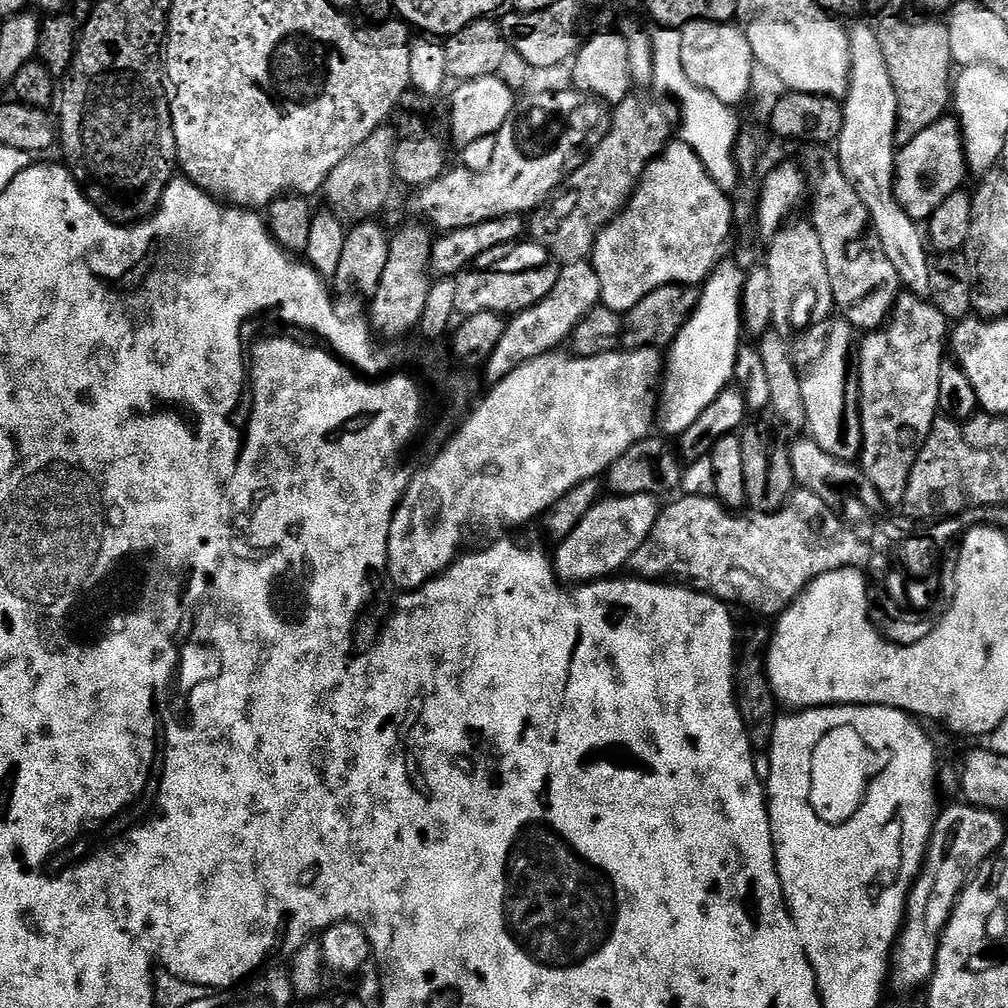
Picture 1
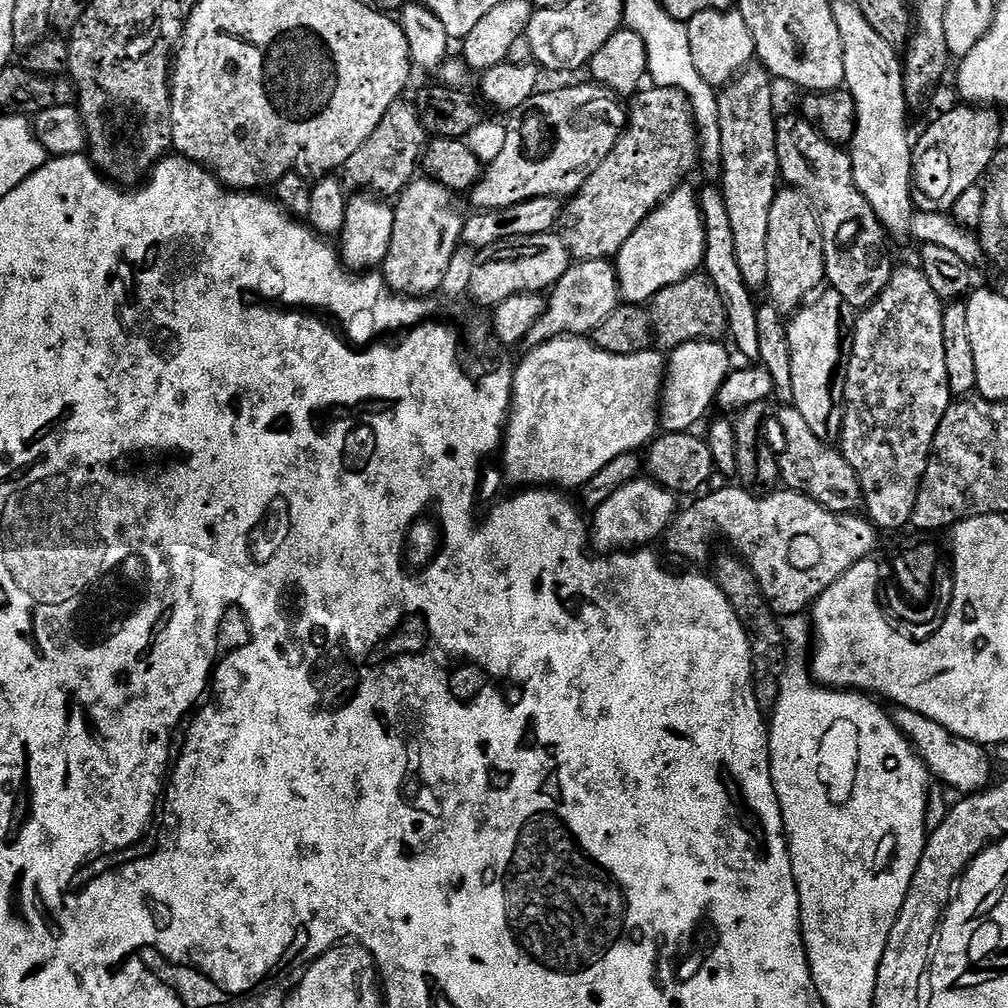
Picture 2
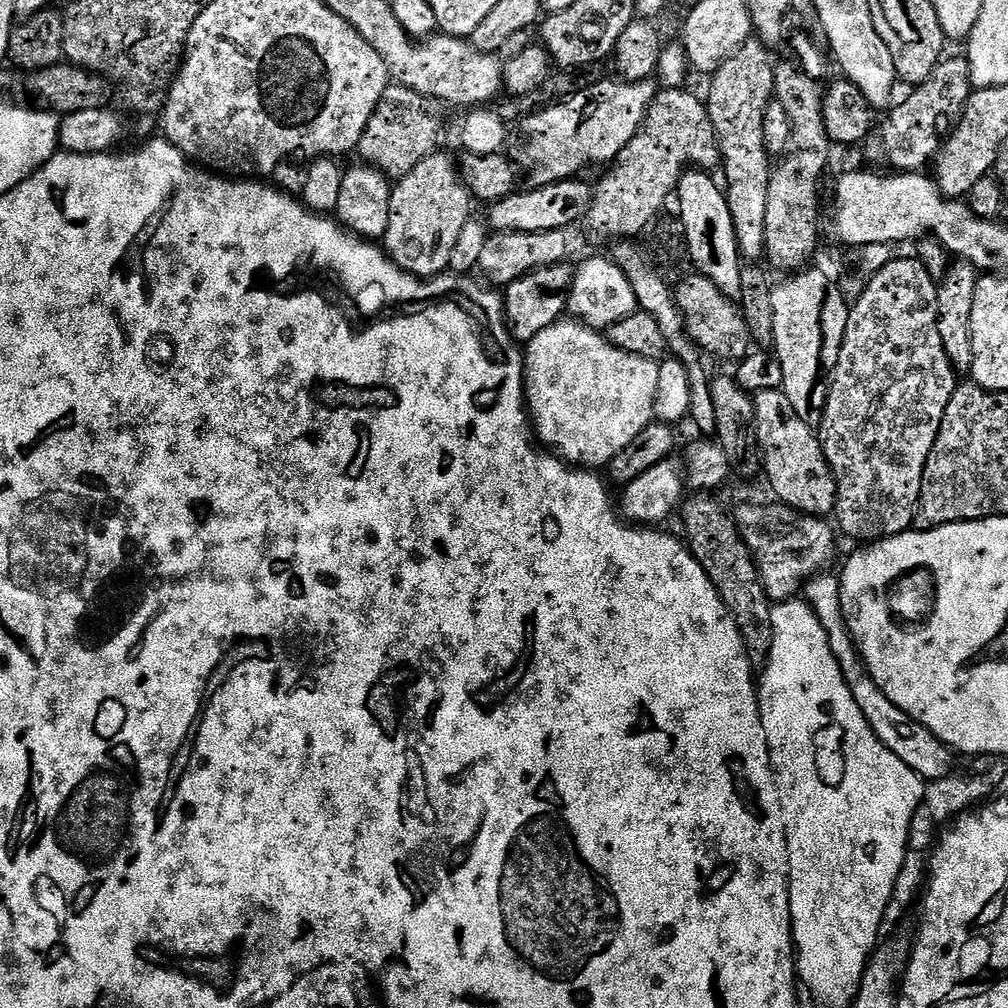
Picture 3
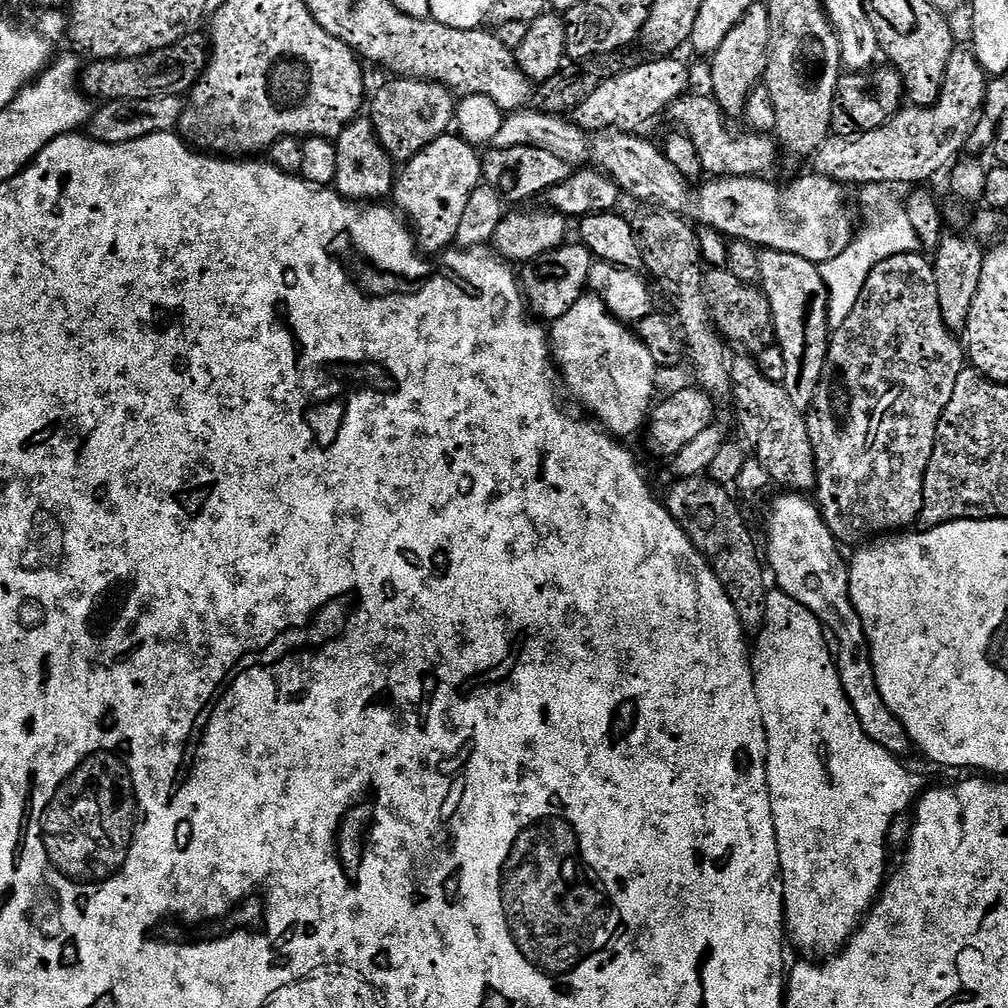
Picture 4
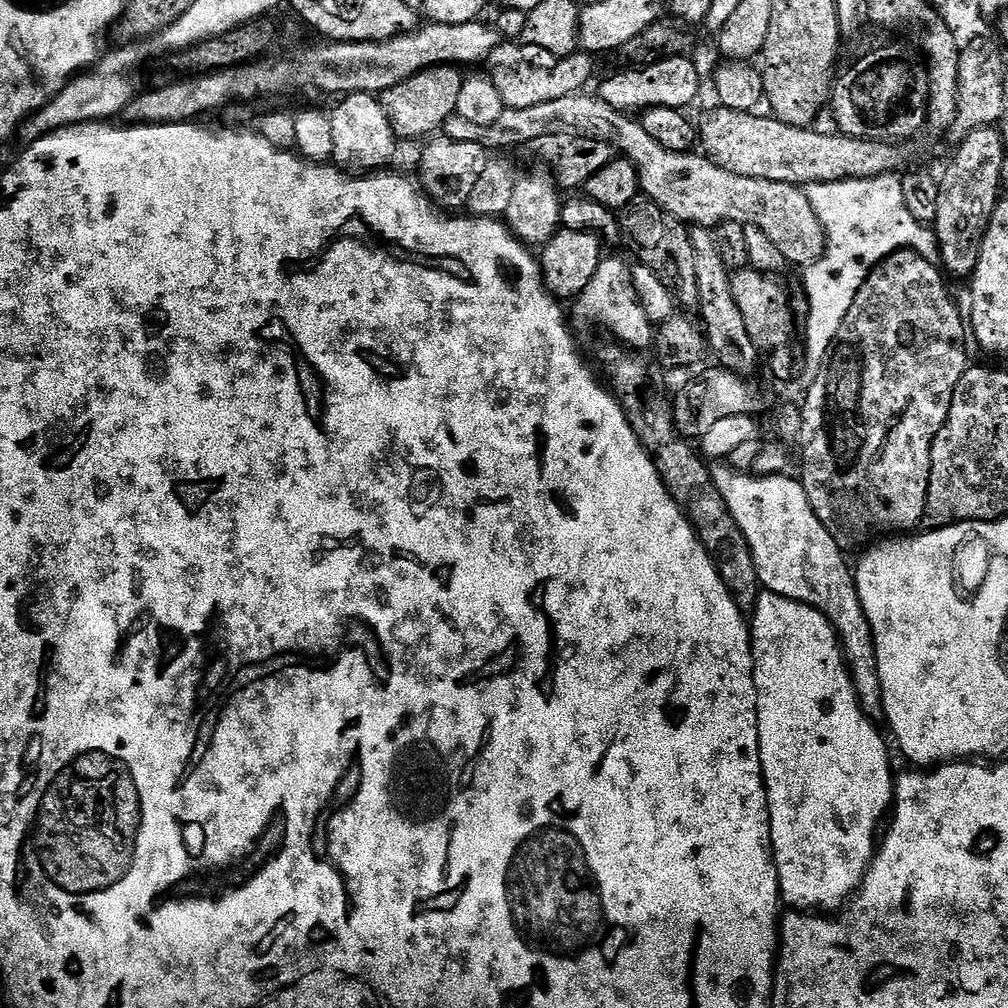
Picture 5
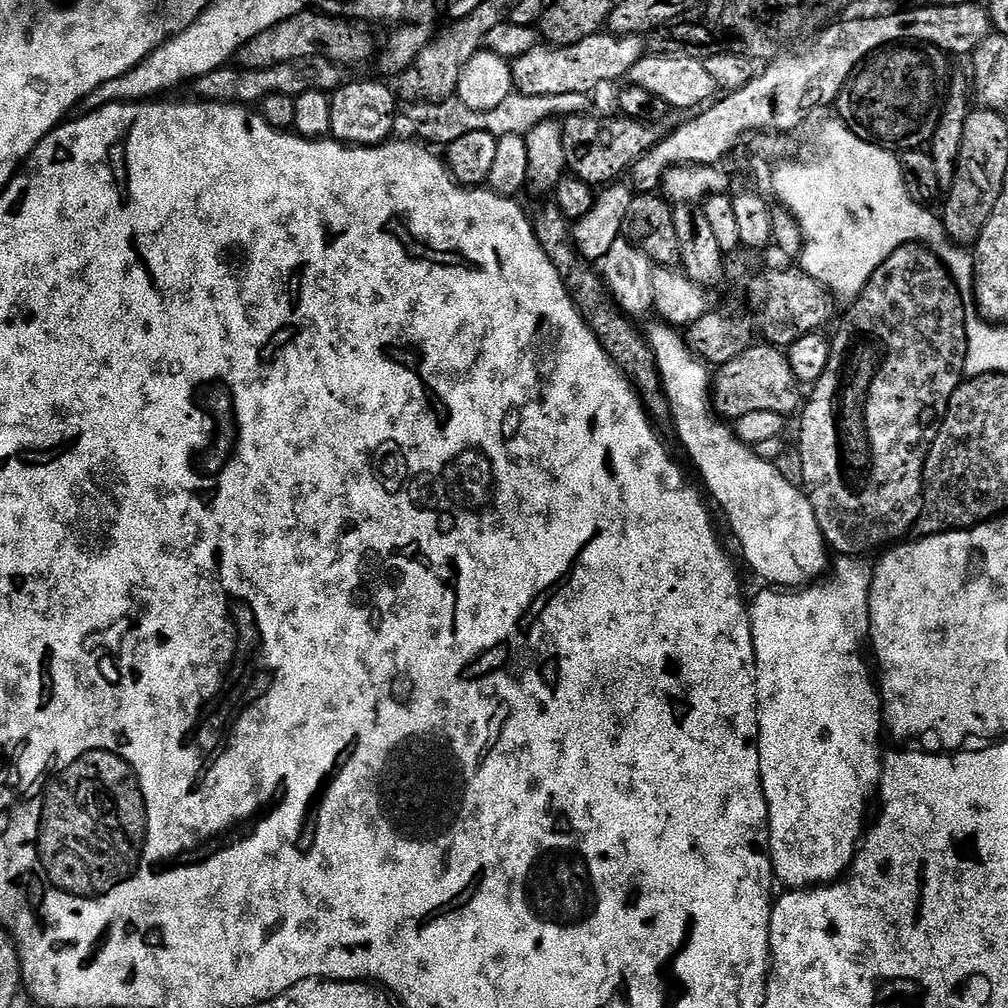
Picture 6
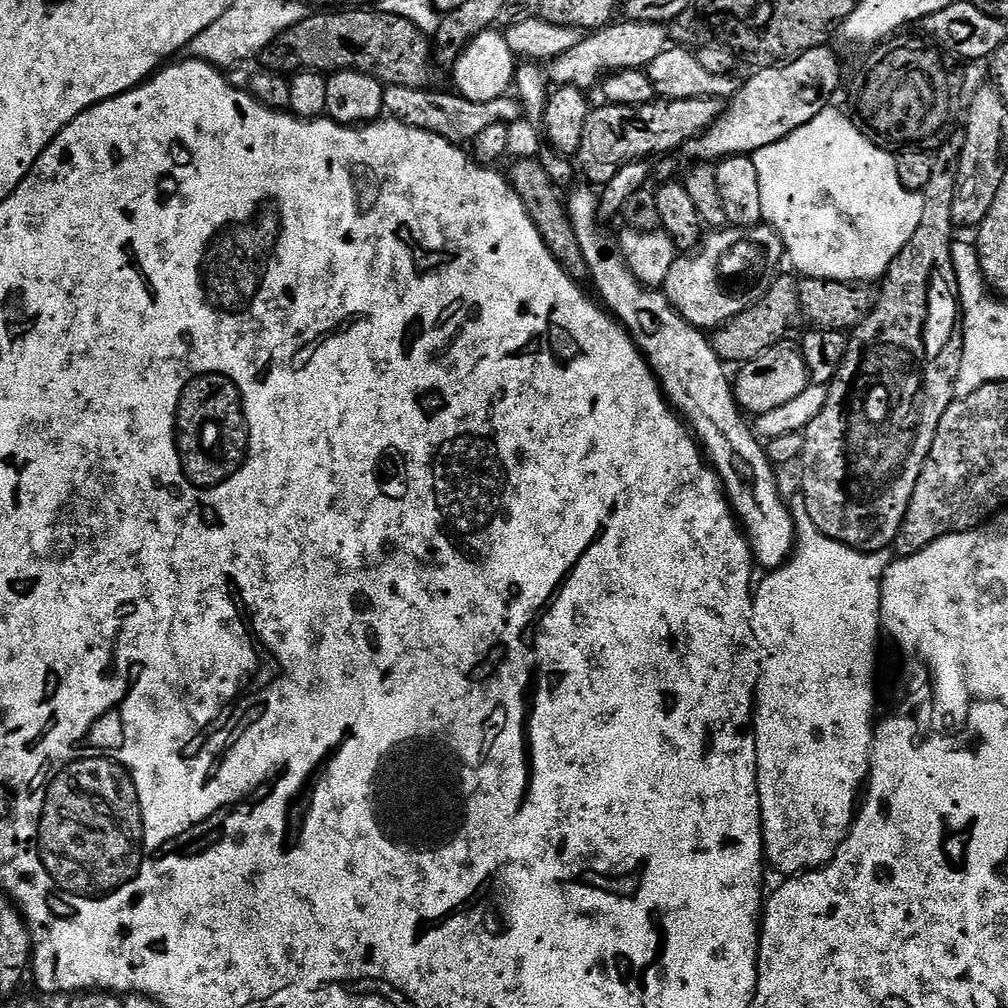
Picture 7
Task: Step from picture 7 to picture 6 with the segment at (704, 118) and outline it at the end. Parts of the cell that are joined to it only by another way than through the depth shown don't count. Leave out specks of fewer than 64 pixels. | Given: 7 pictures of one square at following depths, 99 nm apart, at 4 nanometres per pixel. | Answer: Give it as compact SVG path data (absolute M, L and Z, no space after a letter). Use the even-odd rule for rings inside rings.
M577 114L563 121L564 145L566 146L567 171L573 177L591 186L607 186L631 169L642 154L655 146L658 133L651 123L643 119L632 120L629 116L615 114L599 120L593 114Z

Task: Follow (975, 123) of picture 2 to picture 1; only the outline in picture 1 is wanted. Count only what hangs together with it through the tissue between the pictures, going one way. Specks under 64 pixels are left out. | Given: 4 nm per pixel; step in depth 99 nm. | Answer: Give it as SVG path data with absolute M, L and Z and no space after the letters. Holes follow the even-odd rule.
M945 118L926 126L915 138L899 149L896 157L896 197L901 202L909 202L912 218L917 222L927 221L929 216L950 198L950 194L961 191L960 184L966 177L964 158L964 138L960 135L960 122L955 118Z

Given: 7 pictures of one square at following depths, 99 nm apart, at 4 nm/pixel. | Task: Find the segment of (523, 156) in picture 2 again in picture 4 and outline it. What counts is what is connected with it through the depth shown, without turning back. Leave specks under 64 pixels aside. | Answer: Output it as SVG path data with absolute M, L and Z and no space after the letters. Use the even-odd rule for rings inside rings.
M652 58L634 70L626 70L617 77L610 78L598 86L594 94L581 102L574 111L574 123L585 132L603 132L615 130L618 132L635 133L643 124L648 124L659 112L667 113L675 100L689 91L688 68L679 58Z

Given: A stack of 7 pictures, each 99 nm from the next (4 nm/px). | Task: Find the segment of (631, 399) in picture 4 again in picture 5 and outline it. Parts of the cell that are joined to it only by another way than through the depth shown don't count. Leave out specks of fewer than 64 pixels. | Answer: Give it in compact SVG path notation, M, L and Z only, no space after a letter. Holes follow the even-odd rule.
M610 255L598 266L593 280L575 301L576 320L580 324L601 324L608 332L613 332L620 344L633 350L648 350L654 344L654 325L652 319L641 306L633 283L634 272L624 260Z

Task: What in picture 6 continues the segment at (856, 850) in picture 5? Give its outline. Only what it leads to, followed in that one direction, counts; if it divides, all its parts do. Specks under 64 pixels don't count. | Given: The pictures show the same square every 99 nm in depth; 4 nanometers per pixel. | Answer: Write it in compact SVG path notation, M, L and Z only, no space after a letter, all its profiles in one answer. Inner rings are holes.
M840 556L837 561L827 578L795 590L764 590L768 592L758 593L753 600L750 600L748 608L748 617L752 623L754 650L756 651L756 713L758 714L756 745L760 759L760 781L768 803L768 850L772 854L772 870L775 879L779 883L781 880L785 884L783 887L788 890L799 890L809 886L827 886L839 881L847 873L848 867L852 865L852 859L856 856L856 849L860 847L862 837L866 832L864 811L868 808L868 799L874 796L880 783L882 705L873 673L872 676L868 673L868 664L864 661L866 633L870 628L868 599L870 598L872 574L869 565L859 564L861 562L859 559Z

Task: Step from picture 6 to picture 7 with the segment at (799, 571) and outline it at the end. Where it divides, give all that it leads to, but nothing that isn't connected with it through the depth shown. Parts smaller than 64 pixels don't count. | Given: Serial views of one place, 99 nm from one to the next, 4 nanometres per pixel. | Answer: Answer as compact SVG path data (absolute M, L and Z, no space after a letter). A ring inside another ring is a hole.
M588 186L578 187L573 187L566 196L568 217L574 226L578 246L582 246L582 258L586 258L588 280L596 287L595 295L624 325L624 331L652 367L652 375L659 380L669 405L683 417L706 453L748 538L755 563L759 567L761 564L764 570L782 567L796 546L796 523L792 521L791 507L780 497L780 488L776 485L777 469L768 461L765 445L753 425L744 421L745 413L736 403L729 369L718 358L711 339L682 319L663 291L641 284L629 270L613 237L611 240L604 233L597 193Z

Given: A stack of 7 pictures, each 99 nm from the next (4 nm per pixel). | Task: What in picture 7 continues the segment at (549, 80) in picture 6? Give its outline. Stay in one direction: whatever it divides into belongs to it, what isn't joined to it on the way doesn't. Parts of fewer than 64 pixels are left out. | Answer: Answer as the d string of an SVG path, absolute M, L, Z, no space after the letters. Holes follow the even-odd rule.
M627 18L621 19L621 21L621 24L612 22L607 27L591 31L585 35L584 40L578 46L574 46L574 50L566 50L566 54L562 54L558 59L551 61L551 83L556 86L574 86L585 90L591 90L592 87L595 89L604 77L611 73L634 70L635 68L647 69L648 65L654 62L654 58L658 58L658 54L662 54L670 46L667 32L669 29L665 25L654 22L634 22Z

